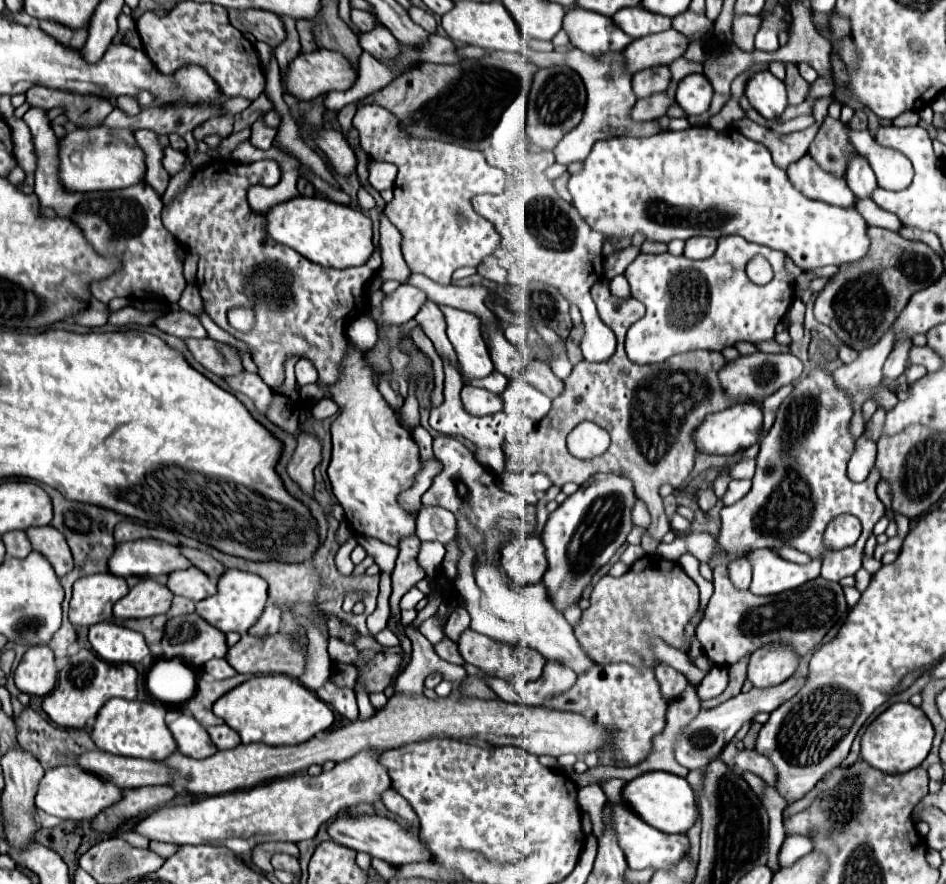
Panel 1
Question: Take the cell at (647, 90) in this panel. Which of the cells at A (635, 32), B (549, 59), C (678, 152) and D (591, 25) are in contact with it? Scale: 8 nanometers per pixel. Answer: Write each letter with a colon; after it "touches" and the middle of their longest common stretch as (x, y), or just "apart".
A: apart
B: touches (632, 88)
C: apart
D: apart

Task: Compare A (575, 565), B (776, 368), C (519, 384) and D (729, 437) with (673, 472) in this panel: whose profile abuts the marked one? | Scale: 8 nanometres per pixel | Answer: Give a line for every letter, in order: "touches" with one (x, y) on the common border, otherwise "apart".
A: touches (614, 474)
B: touches (721, 386)
C: touches (548, 411)
D: touches (702, 422)

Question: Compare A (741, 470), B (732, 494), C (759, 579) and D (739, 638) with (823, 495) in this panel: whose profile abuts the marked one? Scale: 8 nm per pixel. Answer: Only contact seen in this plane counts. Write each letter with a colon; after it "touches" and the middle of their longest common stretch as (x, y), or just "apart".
A: touches (756, 469)
B: touches (742, 497)
C: touches (759, 548)
D: touches (828, 580)

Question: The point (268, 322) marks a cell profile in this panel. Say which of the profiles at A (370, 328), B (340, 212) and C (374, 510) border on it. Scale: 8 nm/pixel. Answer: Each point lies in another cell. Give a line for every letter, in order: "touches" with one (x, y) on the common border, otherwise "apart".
A: touches (347, 324)
B: touches (305, 256)
C: touches (342, 368)

